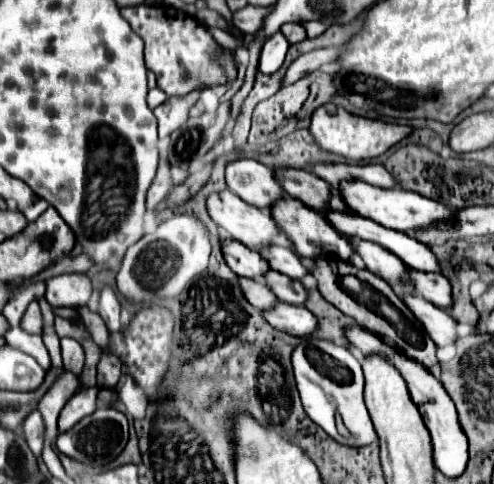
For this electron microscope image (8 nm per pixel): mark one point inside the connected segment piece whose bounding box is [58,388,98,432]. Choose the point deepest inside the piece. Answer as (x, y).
(83, 403)

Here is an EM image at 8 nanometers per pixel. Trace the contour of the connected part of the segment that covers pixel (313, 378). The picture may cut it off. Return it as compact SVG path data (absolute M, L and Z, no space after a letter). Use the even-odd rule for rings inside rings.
M314 336L308 338L306 342L302 340L292 352L292 368L306 414L328 436L332 436L340 444L352 444L352 446L366 446L378 440L376 430L370 422L370 414L364 404L364 376L356 374L362 372L360 362L352 356L352 352L346 346L338 346L330 340L322 340ZM338 416L342 418L342 424L350 432L350 438L338 434L336 430Z

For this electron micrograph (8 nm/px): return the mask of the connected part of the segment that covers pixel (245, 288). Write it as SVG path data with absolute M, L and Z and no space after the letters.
M238 278L240 282L240 290L244 294L244 298L258 310L266 310L272 308L276 302L276 296L270 292L270 288L266 288L264 280L246 280L246 278Z

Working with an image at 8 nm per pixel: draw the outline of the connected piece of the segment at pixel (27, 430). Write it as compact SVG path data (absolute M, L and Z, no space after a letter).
M34 410L24 418L24 436L26 436L30 448L34 450L34 456L38 458L42 454L42 446L44 446L44 420L42 420L40 410Z

